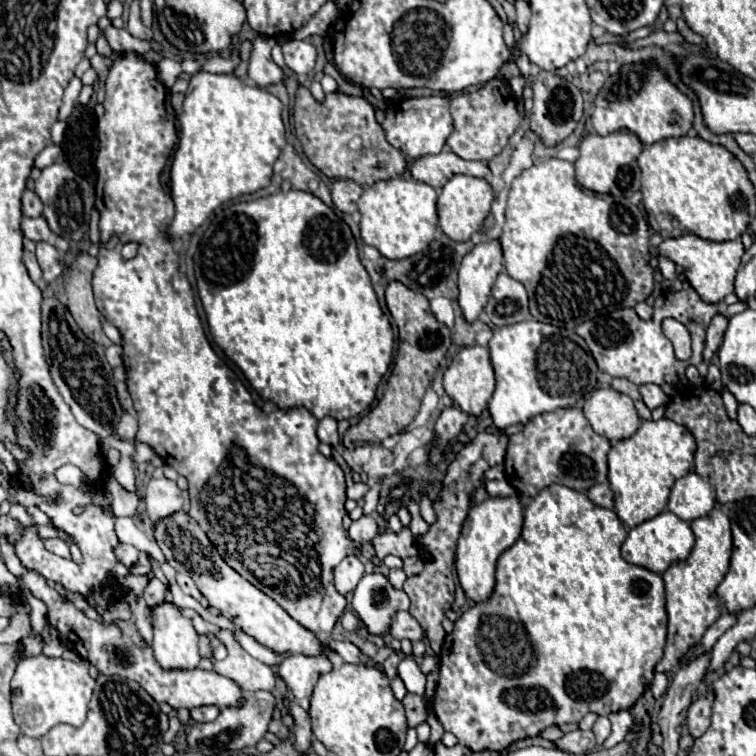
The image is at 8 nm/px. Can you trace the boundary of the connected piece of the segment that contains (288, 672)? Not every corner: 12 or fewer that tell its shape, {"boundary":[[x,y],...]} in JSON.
{"boundary":[[290,655],[278,677],[294,699],[306,699],[324,669],[324,655]]}

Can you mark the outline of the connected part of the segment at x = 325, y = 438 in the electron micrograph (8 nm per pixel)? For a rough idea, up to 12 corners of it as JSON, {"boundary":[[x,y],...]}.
{"boundary":[[322,419],[318,423],[320,443],[338,445],[336,421]]}

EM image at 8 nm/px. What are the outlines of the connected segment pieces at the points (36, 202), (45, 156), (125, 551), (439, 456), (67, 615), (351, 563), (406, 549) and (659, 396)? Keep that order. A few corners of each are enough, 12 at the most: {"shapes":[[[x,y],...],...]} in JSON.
{"shapes":[[[24,191],[24,217],[40,217],[42,203],[34,191]],[[58,145],[46,147],[34,159],[36,169],[52,165],[61,153]],[[120,545],[116,557],[130,567],[138,563],[140,551],[132,545]],[[456,405],[440,413],[434,425],[436,445],[428,463],[444,459],[448,443],[464,431],[468,415]],[[26,583],[60,639],[172,709],[240,707],[214,671],[164,671],[134,623],[106,627]],[[356,555],[344,557],[334,569],[334,585],[346,595],[356,589],[364,565]],[[408,529],[374,537],[380,561],[386,555],[420,554]],[[640,385],[648,409],[668,403],[668,395],[658,385]]]}

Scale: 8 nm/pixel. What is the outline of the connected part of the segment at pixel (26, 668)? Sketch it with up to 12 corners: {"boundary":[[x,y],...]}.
{"boundary":[[22,659],[10,685],[28,737],[80,727],[96,681],[88,661]]}

